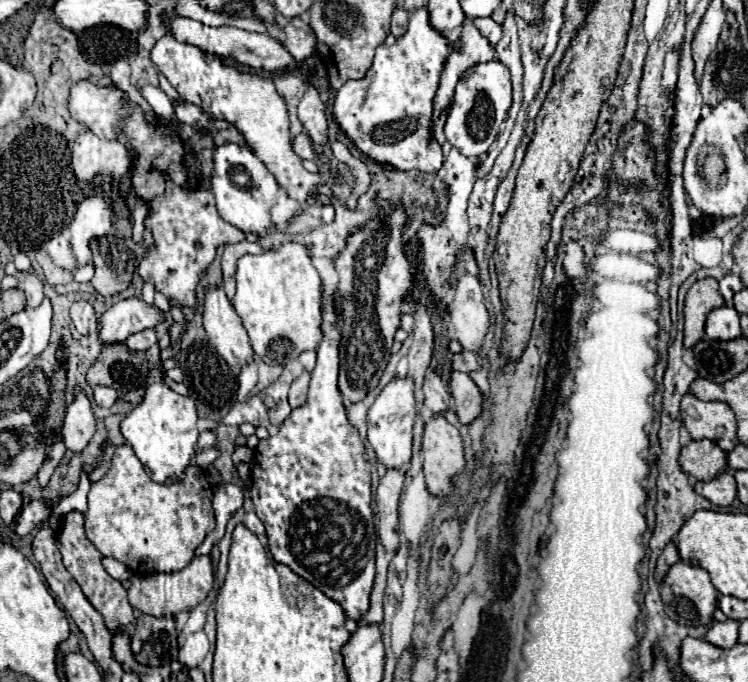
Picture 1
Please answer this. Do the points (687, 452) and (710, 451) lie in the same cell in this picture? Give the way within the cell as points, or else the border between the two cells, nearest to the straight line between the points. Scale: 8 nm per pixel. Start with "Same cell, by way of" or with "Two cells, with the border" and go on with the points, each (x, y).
Same cell, by way of (699, 455)

